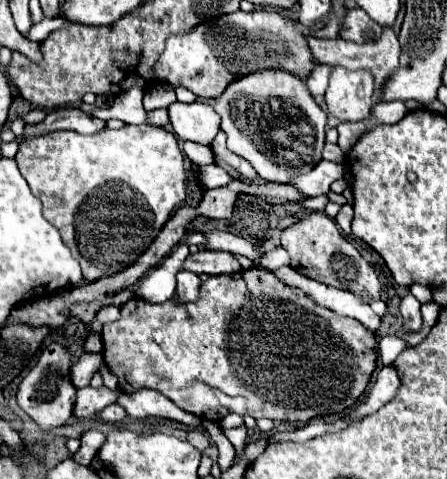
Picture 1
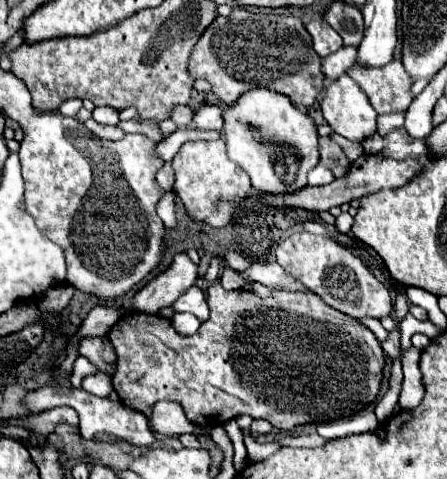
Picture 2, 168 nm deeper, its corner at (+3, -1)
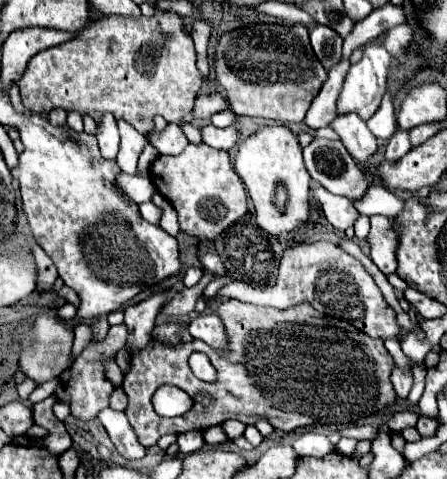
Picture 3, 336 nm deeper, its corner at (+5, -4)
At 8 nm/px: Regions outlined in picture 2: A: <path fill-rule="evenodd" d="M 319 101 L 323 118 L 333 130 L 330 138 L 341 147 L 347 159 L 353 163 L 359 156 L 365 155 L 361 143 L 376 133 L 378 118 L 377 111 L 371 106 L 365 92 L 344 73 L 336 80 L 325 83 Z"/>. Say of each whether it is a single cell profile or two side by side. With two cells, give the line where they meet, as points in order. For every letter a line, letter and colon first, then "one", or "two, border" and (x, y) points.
A: two, border (333, 132), (335, 131), (352, 141), (360, 143)

